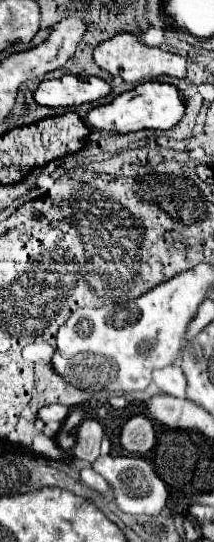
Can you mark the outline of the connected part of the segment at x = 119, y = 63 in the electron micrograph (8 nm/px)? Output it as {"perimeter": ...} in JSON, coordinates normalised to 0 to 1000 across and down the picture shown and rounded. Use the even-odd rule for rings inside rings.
{"perimeter":[[[551,59],[533,70],[486,74],[467,85],[449,85],[439,111],[467,125],[505,129],[523,140],[570,140],[589,151],[664,151],[682,144],[720,144],[757,137],[822,140],[822,144],[869,140],[869,111],[850,103],[757,96],[748,89],[692,89],[617,59]]]}

